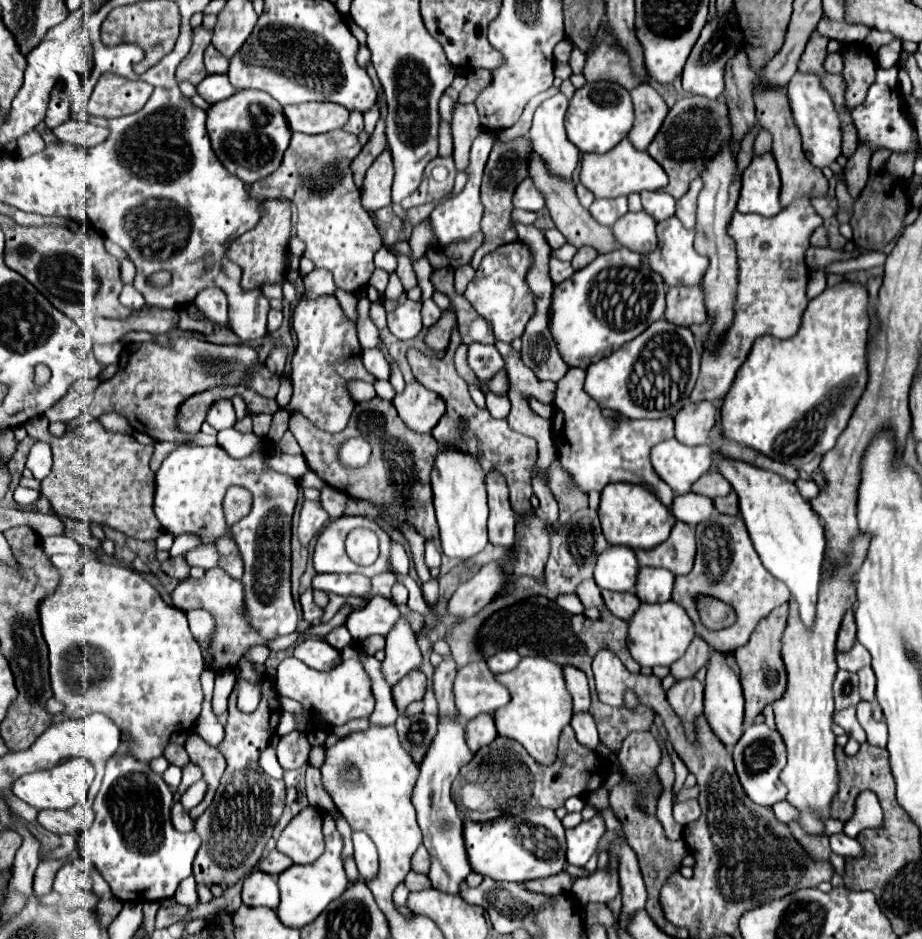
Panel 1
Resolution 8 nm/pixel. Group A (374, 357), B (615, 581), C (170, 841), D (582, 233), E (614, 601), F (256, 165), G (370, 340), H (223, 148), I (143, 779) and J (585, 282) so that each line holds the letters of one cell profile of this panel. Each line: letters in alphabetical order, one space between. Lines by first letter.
A
B
C I
D
E
F H
G
J

